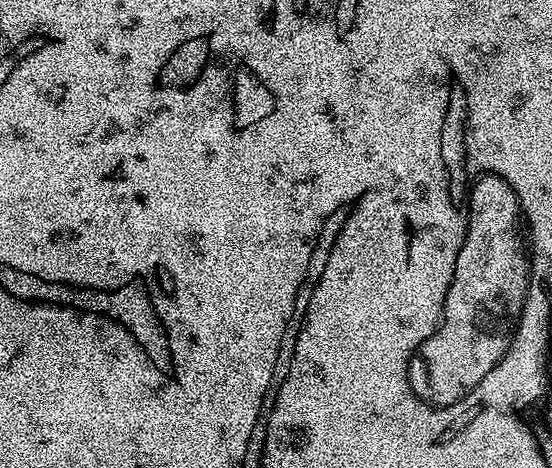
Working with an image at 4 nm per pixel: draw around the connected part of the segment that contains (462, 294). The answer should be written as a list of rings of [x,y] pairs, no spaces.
[[[497,174],[477,177],[466,194],[466,221],[466,236],[456,257],[454,276],[444,301],[444,317],[434,333],[412,355],[408,365],[410,388],[431,406],[460,402],[478,384],[482,384],[486,372],[493,370],[504,359],[528,295],[530,254],[522,233],[520,201],[512,184]]]

